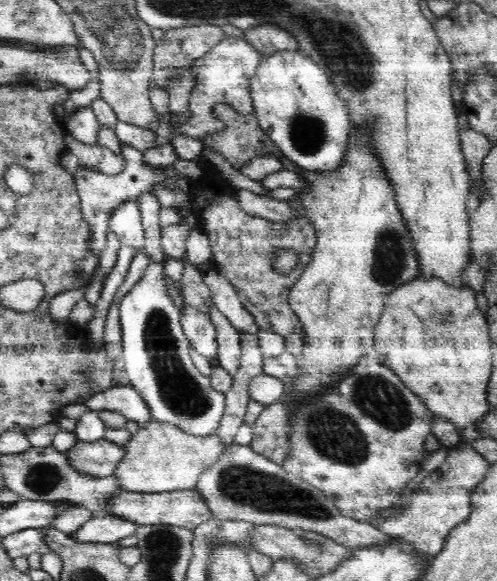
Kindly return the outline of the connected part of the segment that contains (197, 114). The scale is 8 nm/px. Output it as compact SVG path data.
M226 36L221 43L210 49L207 55L193 61L191 68L194 73L195 87L191 91L187 104L187 109L191 111L191 118L184 123L176 123L177 133L200 140L218 136L221 129L225 127L223 119L217 112L221 103L227 103L235 108L241 116L254 114L250 91L251 78L255 75L264 56L248 41Z

